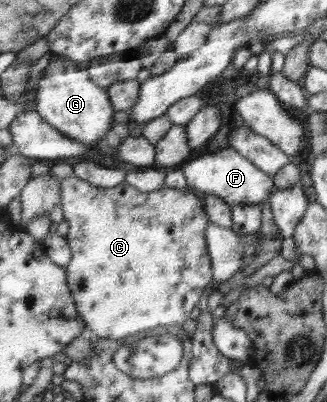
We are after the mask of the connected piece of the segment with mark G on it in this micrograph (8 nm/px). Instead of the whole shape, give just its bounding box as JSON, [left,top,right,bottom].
[29,57,115,148]

